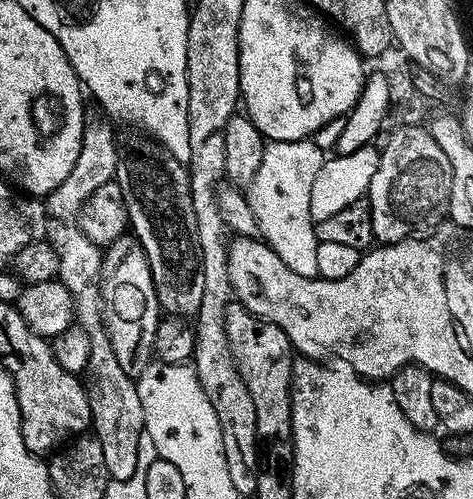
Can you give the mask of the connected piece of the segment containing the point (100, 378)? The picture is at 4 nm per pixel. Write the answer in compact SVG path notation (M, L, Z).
M87 118L83 122L80 157L76 157L72 173L68 173L68 177L50 195L45 196L46 238L60 257L57 280L72 293L76 323L88 333L91 348L84 372L84 386L90 402L92 434L100 441L104 465L111 480L128 481L137 472L140 435L144 430L144 409L140 405L137 382L128 377L120 361L116 361L116 352L106 332L106 302L102 296L103 248L92 242L80 222L86 202L96 193L96 189L114 179L118 164L115 128L110 128L111 124L105 118L102 119Z

